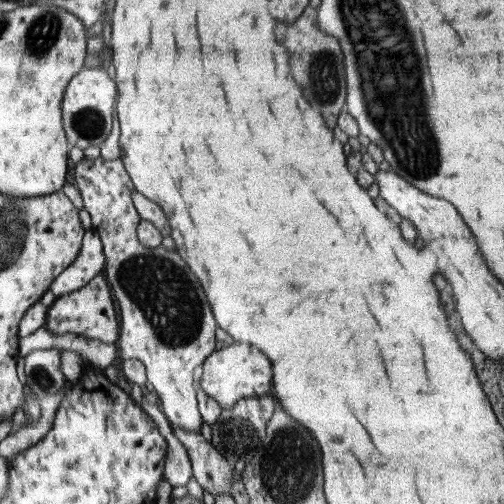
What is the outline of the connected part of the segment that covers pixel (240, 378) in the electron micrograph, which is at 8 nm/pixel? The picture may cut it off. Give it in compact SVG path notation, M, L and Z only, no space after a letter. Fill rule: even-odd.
M233 344L219 350L214 349L212 354L206 357L198 372L200 382L197 386L218 402L222 409L230 409L236 401L246 396L272 394L270 374L272 374L272 362L268 360L268 356L250 346Z

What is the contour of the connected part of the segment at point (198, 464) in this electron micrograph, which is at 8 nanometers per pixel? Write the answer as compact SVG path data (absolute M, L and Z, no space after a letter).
M172 425L172 432L186 449L196 482L213 496L225 493L232 496L233 463L228 462L201 433L193 433Z

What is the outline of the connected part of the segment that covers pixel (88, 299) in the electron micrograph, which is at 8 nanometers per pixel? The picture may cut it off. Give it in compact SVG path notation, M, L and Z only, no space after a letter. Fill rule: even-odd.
M98 273L88 284L67 295L57 297L48 307L46 327L52 333L74 333L85 339L94 339L117 344L120 338L118 310L105 273Z

